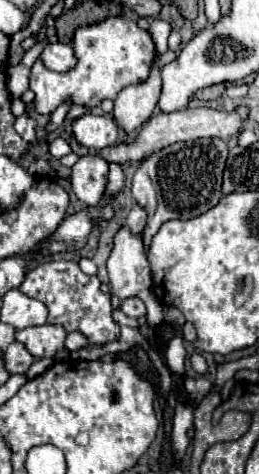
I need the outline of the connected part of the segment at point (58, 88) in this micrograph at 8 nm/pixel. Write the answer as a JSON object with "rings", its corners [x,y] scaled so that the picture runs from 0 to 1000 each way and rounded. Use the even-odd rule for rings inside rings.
{"rings":[[[425,34],[394,46],[309,55],[286,68],[293,139],[263,152],[201,152],[154,127],[116,143],[116,190],[131,194],[131,228],[147,241],[201,241],[232,219],[293,219],[363,228],[394,211],[440,211],[471,186],[525,181],[571,169],[579,139],[602,118],[587,76],[548,63],[525,42],[479,34]]]}

